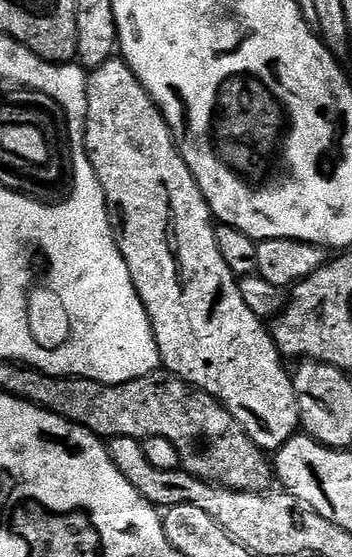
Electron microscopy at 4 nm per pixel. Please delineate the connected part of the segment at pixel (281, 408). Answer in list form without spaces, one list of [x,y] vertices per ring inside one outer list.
[[[112,58],[97,69],[94,69],[87,77],[87,125],[83,127],[83,141],[87,147],[89,162],[93,162],[93,170],[103,187],[103,193],[107,199],[107,207],[112,213],[117,214],[117,220],[123,225],[118,225],[117,239],[119,249],[123,255],[123,261],[129,266],[129,274],[133,278],[133,286],[141,298],[141,302],[147,311],[147,317],[151,323],[151,329],[155,335],[155,341],[159,347],[159,358],[162,367],[170,372],[172,376],[179,377],[187,384],[200,388],[202,392],[208,392],[214,400],[219,401],[237,418],[237,422],[253,438],[258,448],[264,450],[277,450],[289,442],[301,428],[299,423],[299,407],[297,406],[297,394],[295,393],[295,382],[290,371],[283,369],[285,363],[279,348],[271,337],[268,325],[249,306],[245,306],[245,298],[241,298],[239,280],[225,266],[225,258],[221,258],[221,250],[217,250],[217,238],[215,237],[215,224],[211,215],[211,207],[205,202],[189,166],[185,166],[183,155],[179,153],[179,146],[171,135],[171,128],[163,117],[163,111],[155,104],[155,100],[145,90],[145,86],[133,74],[133,70],[122,58]]]

